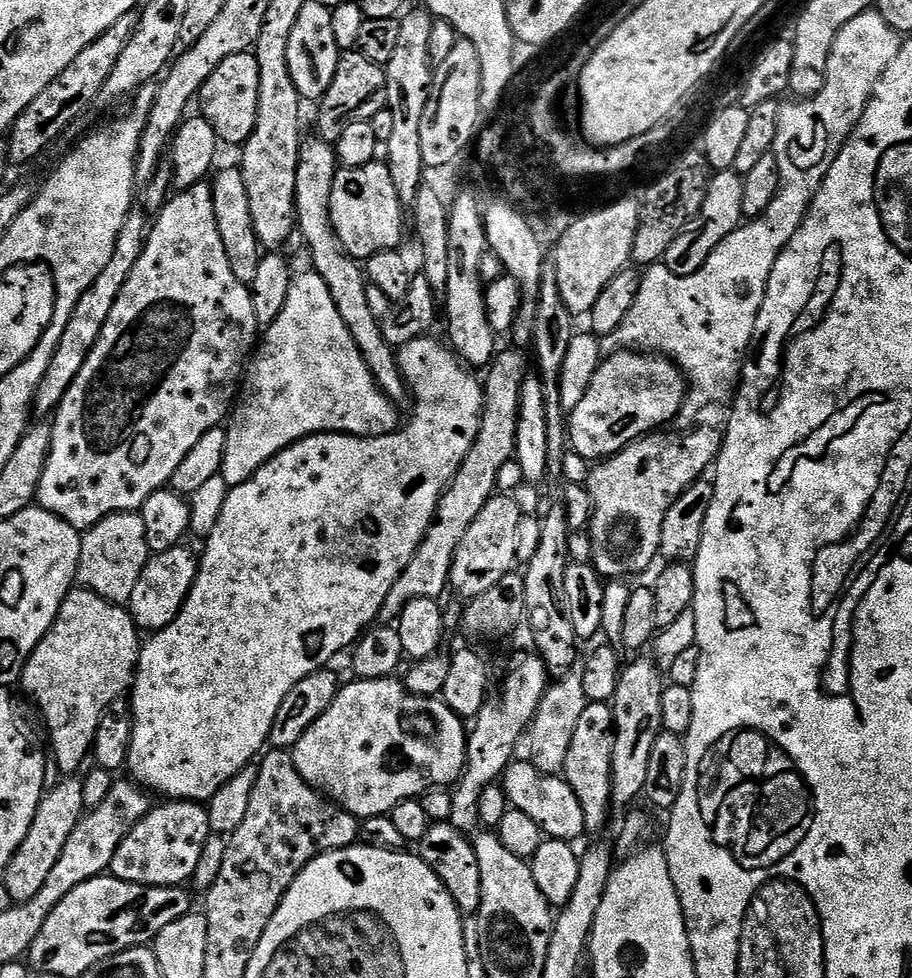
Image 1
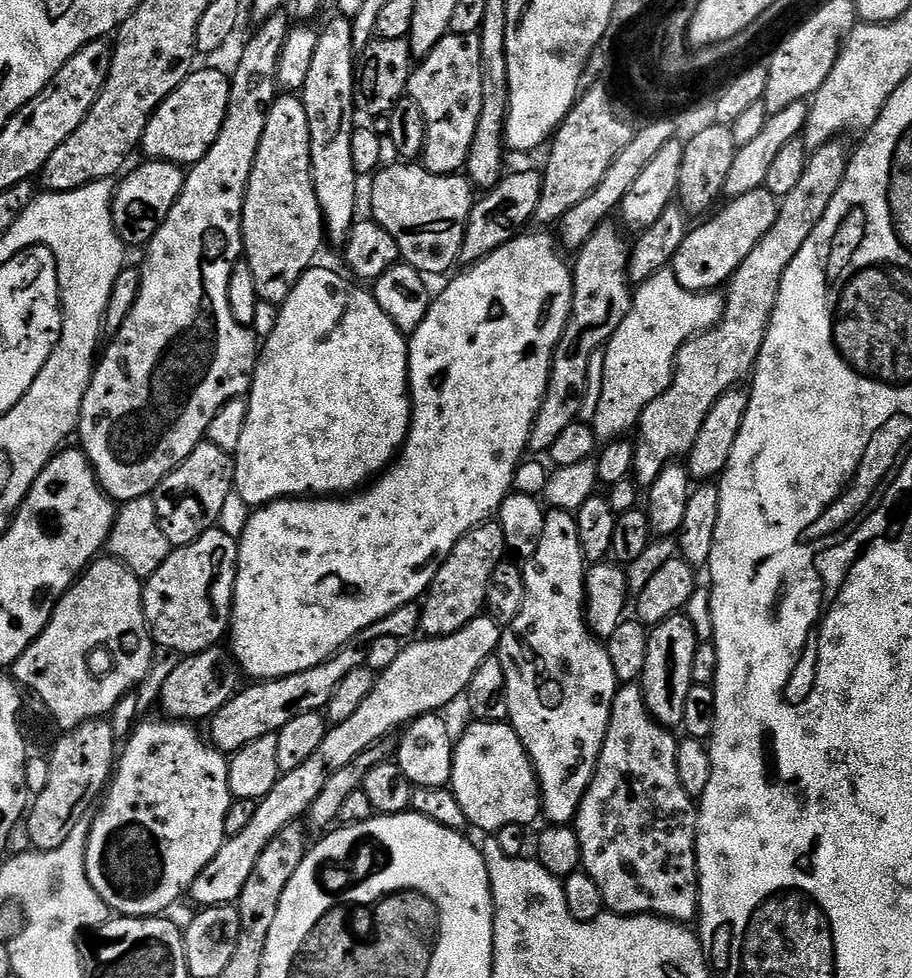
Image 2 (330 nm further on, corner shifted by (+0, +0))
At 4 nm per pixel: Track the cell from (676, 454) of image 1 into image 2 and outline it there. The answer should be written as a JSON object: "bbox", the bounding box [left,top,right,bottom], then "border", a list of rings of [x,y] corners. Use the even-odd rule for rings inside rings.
{"bbox":[631,139,850,486],"border":[[[839,139],[831,140],[809,155],[798,186],[794,186],[794,190],[790,190],[790,194],[779,201],[780,213],[776,224],[770,226],[766,238],[762,238],[762,242],[750,250],[742,266],[738,266],[728,281],[724,296],[724,316],[715,328],[699,336],[691,336],[680,347],[670,386],[658,394],[658,398],[654,398],[646,410],[642,410],[640,422],[634,429],[636,440],[632,449],[631,475],[637,485],[651,486],[666,465],[687,457],[714,402],[729,388],[747,381],[755,369],[786,266],[790,266],[794,254],[802,250],[802,242],[810,238],[814,226],[818,226],[822,214],[826,214],[830,198],[834,198],[834,194],[838,194],[838,186],[842,186],[850,152],[840,143]]]}

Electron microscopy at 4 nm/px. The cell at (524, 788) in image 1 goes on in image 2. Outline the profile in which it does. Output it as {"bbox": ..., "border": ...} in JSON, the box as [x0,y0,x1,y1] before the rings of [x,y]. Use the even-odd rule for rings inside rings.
{"bbox":[450,722,542,834],"border":[[[472,722],[472,725],[461,736],[459,733],[452,750],[452,779],[450,787],[454,798],[457,799],[458,806],[462,808],[462,814],[468,819],[469,825],[473,829],[476,827],[488,832],[484,834],[496,834],[499,828],[512,828],[515,824],[528,824],[535,816],[539,817],[542,812],[540,807],[540,785],[536,783],[536,772],[532,768],[532,762],[522,746],[518,734],[512,729],[512,725],[507,722]]]}

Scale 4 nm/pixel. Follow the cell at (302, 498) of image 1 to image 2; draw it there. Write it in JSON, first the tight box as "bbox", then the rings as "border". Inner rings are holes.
{"bbox":[230,231,572,682],"border":[[[536,231],[540,232],[534,233],[533,236],[523,236],[523,234],[517,235],[515,238],[504,243],[501,248],[495,248],[489,256],[482,258],[477,264],[465,267],[463,269],[464,273],[462,273],[461,276],[453,275],[451,277],[453,280],[441,290],[440,296],[438,292],[438,295],[433,299],[432,305],[428,308],[426,318],[422,318],[422,326],[418,326],[418,330],[414,330],[410,333],[410,339],[408,340],[408,386],[412,402],[412,420],[408,423],[408,437],[404,440],[404,447],[400,449],[396,459],[392,461],[387,471],[377,475],[363,490],[357,490],[351,494],[345,495],[343,498],[285,498],[283,500],[276,500],[272,504],[257,507],[255,511],[249,515],[245,530],[238,539],[236,585],[234,586],[234,594],[232,595],[232,619],[230,621],[230,641],[232,640],[232,650],[230,649],[230,652],[239,665],[239,671],[243,673],[245,677],[252,676],[248,678],[256,682],[262,680],[277,680],[278,678],[286,678],[290,674],[305,672],[314,666],[318,666],[323,660],[329,660],[330,657],[336,655],[336,651],[338,651],[345,642],[354,639],[362,630],[374,626],[394,610],[398,610],[402,606],[419,601],[421,597],[427,593],[433,578],[436,577],[438,570],[444,565],[445,558],[454,550],[456,543],[460,541],[470,529],[491,521],[493,517],[499,513],[501,504],[503,504],[505,498],[513,491],[512,479],[515,476],[515,470],[525,459],[526,455],[524,455],[524,452],[527,453],[529,451],[528,439],[530,438],[532,427],[536,421],[536,411],[542,406],[544,395],[548,393],[548,379],[550,378],[550,370],[552,369],[552,351],[558,346],[558,342],[566,330],[566,322],[570,318],[570,310],[572,309],[572,268],[570,267],[569,261],[567,264],[567,262],[560,257],[561,249],[558,247],[558,240],[555,235],[547,236],[547,234],[544,233],[547,231]]]}

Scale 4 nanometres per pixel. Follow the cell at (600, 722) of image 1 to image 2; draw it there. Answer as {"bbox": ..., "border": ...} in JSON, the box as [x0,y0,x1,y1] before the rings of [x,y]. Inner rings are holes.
{"bbox":[574,683,700,922],"border":[[[639,683],[620,684],[617,687],[610,714],[610,726],[606,730],[606,738],[602,742],[602,750],[592,775],[592,781],[582,798],[579,810],[576,812],[574,827],[580,843],[580,862],[583,871],[587,872],[589,878],[594,882],[594,886],[598,886],[604,899],[604,908],[618,916],[650,915],[662,916],[666,920],[677,922],[692,922],[697,919],[700,910],[700,889],[696,879],[696,817],[698,808],[693,797],[686,794],[686,790],[678,778],[678,762],[676,761],[678,740],[677,737],[672,736],[675,735],[669,729],[663,728],[650,714],[644,701],[644,689]]]}

